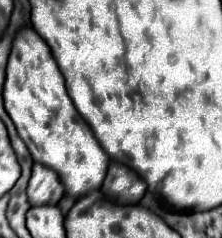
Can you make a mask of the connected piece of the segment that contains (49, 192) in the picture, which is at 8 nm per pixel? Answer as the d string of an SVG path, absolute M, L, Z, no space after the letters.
M41 163L33 165L33 175L29 179L27 195L31 205L55 205L63 197L63 183L53 169L47 169Z

